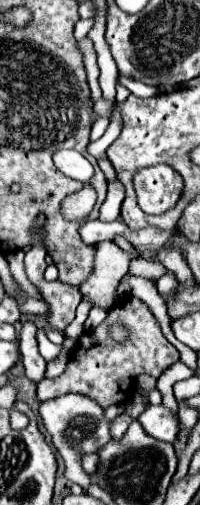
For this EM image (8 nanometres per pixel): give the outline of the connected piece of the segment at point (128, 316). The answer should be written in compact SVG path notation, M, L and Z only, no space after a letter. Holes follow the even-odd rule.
M128 297L128 299L118 301L116 307L108 311L108 317L104 319L104 323L96 327L94 333L82 335L82 339L78 341L78 349L72 351L66 371L60 377L42 379L38 383L38 399L48 401L48 399L56 399L66 393L80 393L80 395L92 397L94 401L98 401L100 407L106 409L110 405L118 405L130 399L134 391L130 387L134 387L134 379L140 373L158 377L168 366L179 359L179 351L172 343L164 339L160 325L156 323L148 305L136 297ZM116 323L128 329L128 339L122 343L110 337L110 327Z

